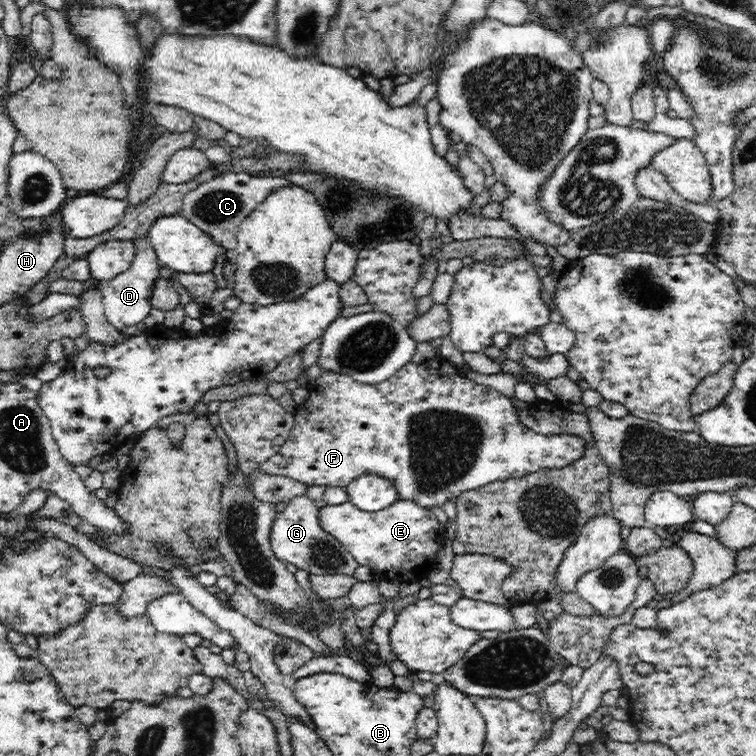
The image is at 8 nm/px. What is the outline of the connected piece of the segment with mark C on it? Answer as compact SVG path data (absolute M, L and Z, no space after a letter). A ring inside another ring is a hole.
M224 173L188 192L183 197L180 214L210 235L223 249L234 250L237 246L237 232L240 224L260 206L260 203L264 203L266 198L288 187L295 187L295 185L284 177Z

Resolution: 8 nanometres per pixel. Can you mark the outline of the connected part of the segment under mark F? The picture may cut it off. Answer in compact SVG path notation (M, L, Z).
M444 356L438 360L428 359L424 363L416 364L408 361L390 376L388 380L383 380L378 384L364 384L362 381L354 380L353 377L345 373L328 372L324 376L320 375L313 382L309 382L310 394L308 400L299 405L300 410L295 410L293 417L294 427L291 429L286 442L280 446L276 454L267 458L259 464L259 471L264 474L288 477L308 486L339 486L346 487L354 479L362 475L378 475L379 478L390 480L394 485L398 499L406 502L414 502L421 507L431 508L432 506L442 506L448 500L455 502L458 495L466 491L473 491L488 483L496 483L501 480L518 478L529 475L530 473L541 471L542 469L558 469L571 463L583 453L582 439L576 435L568 433L543 435L533 432L526 425L522 425L521 419L516 418L516 410L512 406L512 398L506 398L496 390L490 390L490 387L478 386L470 382L468 378L462 378L456 368L448 366L444 362Z

